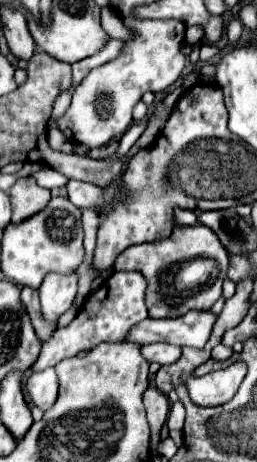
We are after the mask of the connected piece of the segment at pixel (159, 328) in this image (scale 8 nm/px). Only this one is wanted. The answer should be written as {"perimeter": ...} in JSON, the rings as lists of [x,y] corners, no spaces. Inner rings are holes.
{"perimeter":[[[188,311],[176,319],[144,319],[128,331],[126,341],[148,345],[148,343],[172,343],[178,347],[202,349],[214,327],[216,315],[210,311]]]}

